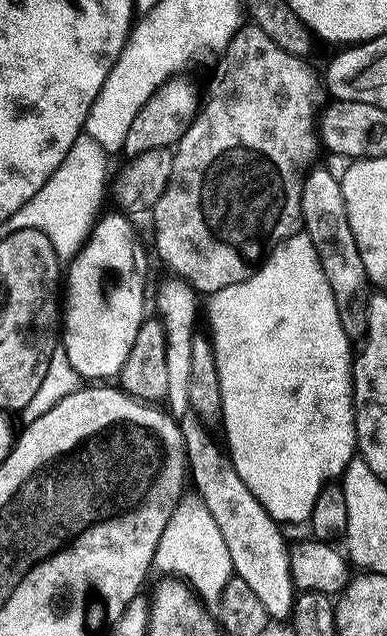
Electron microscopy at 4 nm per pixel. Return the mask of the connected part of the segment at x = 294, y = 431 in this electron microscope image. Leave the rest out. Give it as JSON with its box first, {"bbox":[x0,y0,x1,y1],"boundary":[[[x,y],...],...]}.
{"bbox":[206,231,357,523],"boundary":[[[297,231],[294,236],[288,237],[264,258],[260,270],[254,275],[250,275],[250,279],[246,279],[242,283],[234,283],[230,287],[222,287],[217,293],[211,294],[207,301],[206,313],[208,309],[208,325],[212,328],[210,340],[216,356],[220,394],[222,395],[222,407],[220,408],[222,426],[224,425],[224,431],[228,435],[229,450],[227,449],[227,452],[230,454],[230,464],[236,468],[242,483],[246,483],[246,487],[254,495],[254,499],[258,499],[258,503],[262,503],[264,510],[277,523],[285,523],[284,521],[307,522],[314,511],[320,490],[333,479],[341,476],[357,452],[357,406],[352,405],[352,397],[354,401],[354,378],[352,376],[354,349],[348,346],[348,333],[344,330],[346,321],[340,316],[336,306],[334,291],[326,279],[326,271],[320,262],[320,252],[308,238],[307,232]]]}

